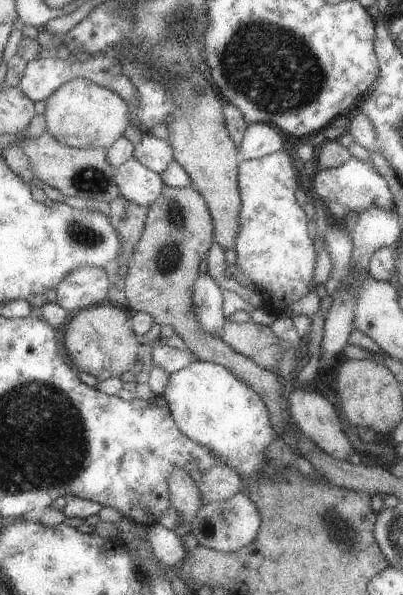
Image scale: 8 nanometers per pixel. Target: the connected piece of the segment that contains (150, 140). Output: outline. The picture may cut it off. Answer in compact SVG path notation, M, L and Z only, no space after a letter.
M151 133L143 134L141 141L136 145L134 156L145 164L145 167L161 175L175 160L173 146L170 142L157 138Z

